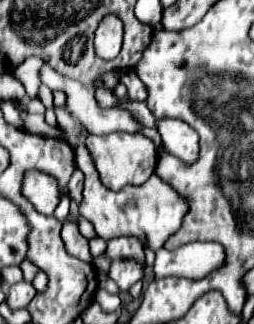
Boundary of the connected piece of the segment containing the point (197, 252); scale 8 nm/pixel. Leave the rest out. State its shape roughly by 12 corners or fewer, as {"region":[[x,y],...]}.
{"region":[[216,242],[156,251],[156,277],[198,279],[222,265]]}

